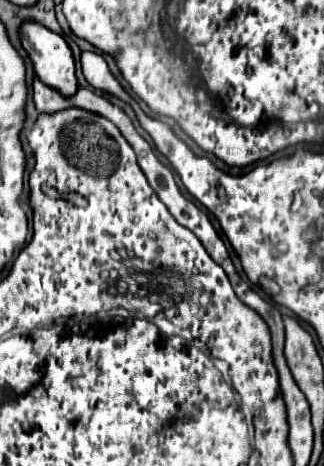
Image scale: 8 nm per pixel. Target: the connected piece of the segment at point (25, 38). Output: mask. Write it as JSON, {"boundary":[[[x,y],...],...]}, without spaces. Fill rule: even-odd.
{"boundary":[[[26,20],[20,26],[20,40],[34,64],[36,76],[44,84],[58,88],[64,96],[72,96],[78,80],[72,50],[66,40],[36,20]]]}

